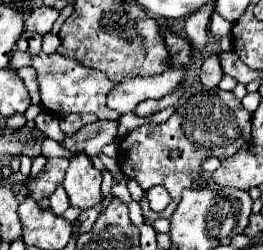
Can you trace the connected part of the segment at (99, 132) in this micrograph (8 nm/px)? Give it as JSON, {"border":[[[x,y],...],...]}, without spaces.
{"border":[[[97,120],[85,128],[81,128],[75,136],[65,136],[65,148],[71,152],[85,152],[87,156],[97,156],[101,148],[113,142],[117,136],[117,122]]]}

